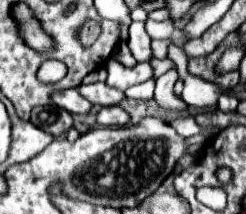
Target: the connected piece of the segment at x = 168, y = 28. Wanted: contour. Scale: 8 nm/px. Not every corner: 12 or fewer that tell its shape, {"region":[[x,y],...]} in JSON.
{"region":[[146,20],[146,32],[152,40],[170,38],[176,46],[186,42],[182,30],[172,20]]}

